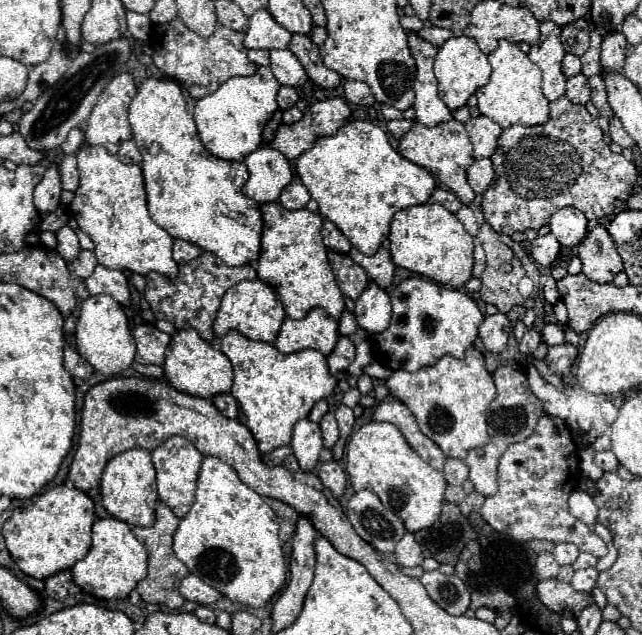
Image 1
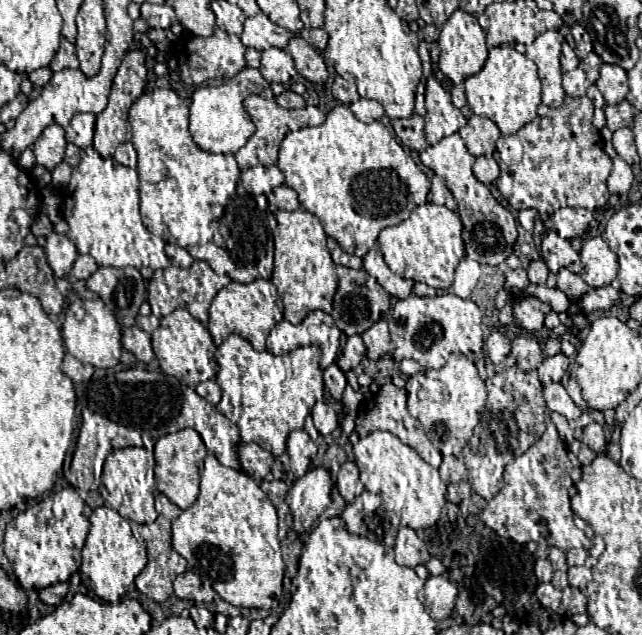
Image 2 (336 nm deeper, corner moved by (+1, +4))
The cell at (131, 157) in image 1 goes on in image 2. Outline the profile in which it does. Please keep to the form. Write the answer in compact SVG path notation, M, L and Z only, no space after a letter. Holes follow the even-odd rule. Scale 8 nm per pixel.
M124 142L124 144L120 144L120 146L116 148L114 158L116 158L120 164L128 166L128 168L136 168L136 150L134 150L132 142Z

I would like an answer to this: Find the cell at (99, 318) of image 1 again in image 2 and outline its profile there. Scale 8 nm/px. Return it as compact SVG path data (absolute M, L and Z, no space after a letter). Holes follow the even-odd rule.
M74 300L66 310L66 320L62 326L62 336L66 350L76 356L82 364L94 368L114 368L122 356L122 334L120 324L112 310L106 308L102 300Z

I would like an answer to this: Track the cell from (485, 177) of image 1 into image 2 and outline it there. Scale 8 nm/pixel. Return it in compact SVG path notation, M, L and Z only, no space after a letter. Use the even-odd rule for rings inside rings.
M490 154L476 158L476 164L474 164L472 170L474 170L474 176L476 176L482 184L486 184L488 188L496 182L496 178L498 178L498 174L500 174L498 164L496 164L496 160L494 160Z

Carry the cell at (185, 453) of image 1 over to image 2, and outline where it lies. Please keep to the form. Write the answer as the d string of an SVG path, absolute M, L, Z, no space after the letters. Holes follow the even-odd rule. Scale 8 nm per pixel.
M184 428L176 434L162 436L154 446L156 488L182 510L192 506L194 500L198 498L200 470L202 470L202 462L204 462L206 454L208 452L206 452L206 446L204 446L200 434L192 428Z

